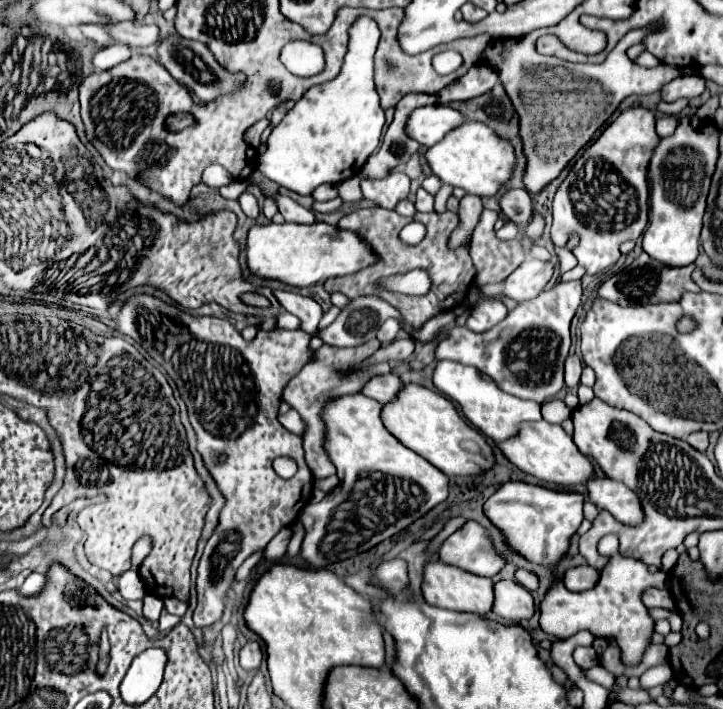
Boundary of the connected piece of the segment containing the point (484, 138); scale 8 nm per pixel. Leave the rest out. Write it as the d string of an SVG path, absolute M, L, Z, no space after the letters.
M465 121L465 125L461 125L459 129L453 129L449 137L429 147L425 157L433 173L443 183L451 187L461 187L465 189L465 193L479 195L479 197L497 197L499 191L507 187L507 183L511 181L515 165L517 165L517 155L515 155L513 145L505 141L503 137L497 137L493 129L477 121L473 123Z

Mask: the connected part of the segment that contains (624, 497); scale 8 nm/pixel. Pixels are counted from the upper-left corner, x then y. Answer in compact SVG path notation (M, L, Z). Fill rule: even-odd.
M597 477L587 485L589 499L599 507L609 511L617 521L625 525L641 525L645 521L645 511L641 499L635 491L629 491L623 483L609 477Z

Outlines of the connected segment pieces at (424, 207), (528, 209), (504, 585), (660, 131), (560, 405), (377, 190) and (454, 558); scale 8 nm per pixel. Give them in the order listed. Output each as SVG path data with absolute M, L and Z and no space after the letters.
M419 189L415 209L417 211L433 211L433 195L429 195L425 189Z
M511 189L499 201L505 215L515 223L527 223L533 217L533 203L529 199L529 193L523 189Z
M515 581L495 583L495 607L493 611L511 623L527 621L535 613L535 601L531 591Z
M663 115L661 119L657 119L657 135L667 137L669 133L673 133L673 129L677 127L677 121L679 121L677 115Z
M551 399L541 403L541 411L543 419L549 423L563 423L571 415L571 409L561 399Z
M389 171L381 179L369 179L365 175L363 177L359 175L359 179L361 179L363 197L369 201L375 201L383 209L393 209L397 201L409 195L411 179L401 171Z
M467 521L445 539L439 551L439 561L481 577L493 577L505 565L491 547L485 529L475 521Z

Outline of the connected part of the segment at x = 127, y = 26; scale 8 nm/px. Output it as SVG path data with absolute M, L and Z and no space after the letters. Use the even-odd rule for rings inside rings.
M123 23L109 27L111 37L117 41L129 43L131 47L149 47L161 41L161 33L157 25L143 25L143 23Z

